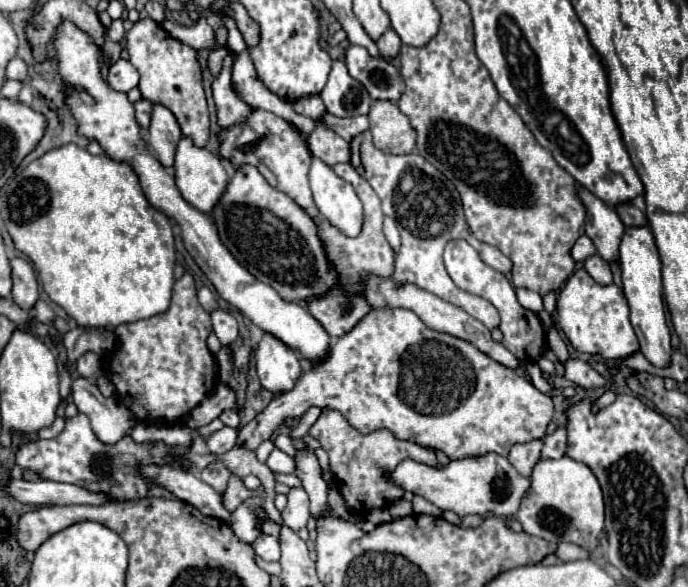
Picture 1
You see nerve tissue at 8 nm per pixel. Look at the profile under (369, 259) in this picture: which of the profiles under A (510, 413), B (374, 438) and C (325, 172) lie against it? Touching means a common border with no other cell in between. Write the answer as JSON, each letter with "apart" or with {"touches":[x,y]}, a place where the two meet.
{"A":{"touches":[353,327]},"B":"apart","C":{"touches":[341,230]}}

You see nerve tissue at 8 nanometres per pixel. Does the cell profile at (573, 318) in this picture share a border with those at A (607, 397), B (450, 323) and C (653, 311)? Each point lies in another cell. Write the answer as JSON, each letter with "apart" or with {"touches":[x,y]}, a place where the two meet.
{"A":"apart","B":"apart","C":{"touches":[629,318]}}

